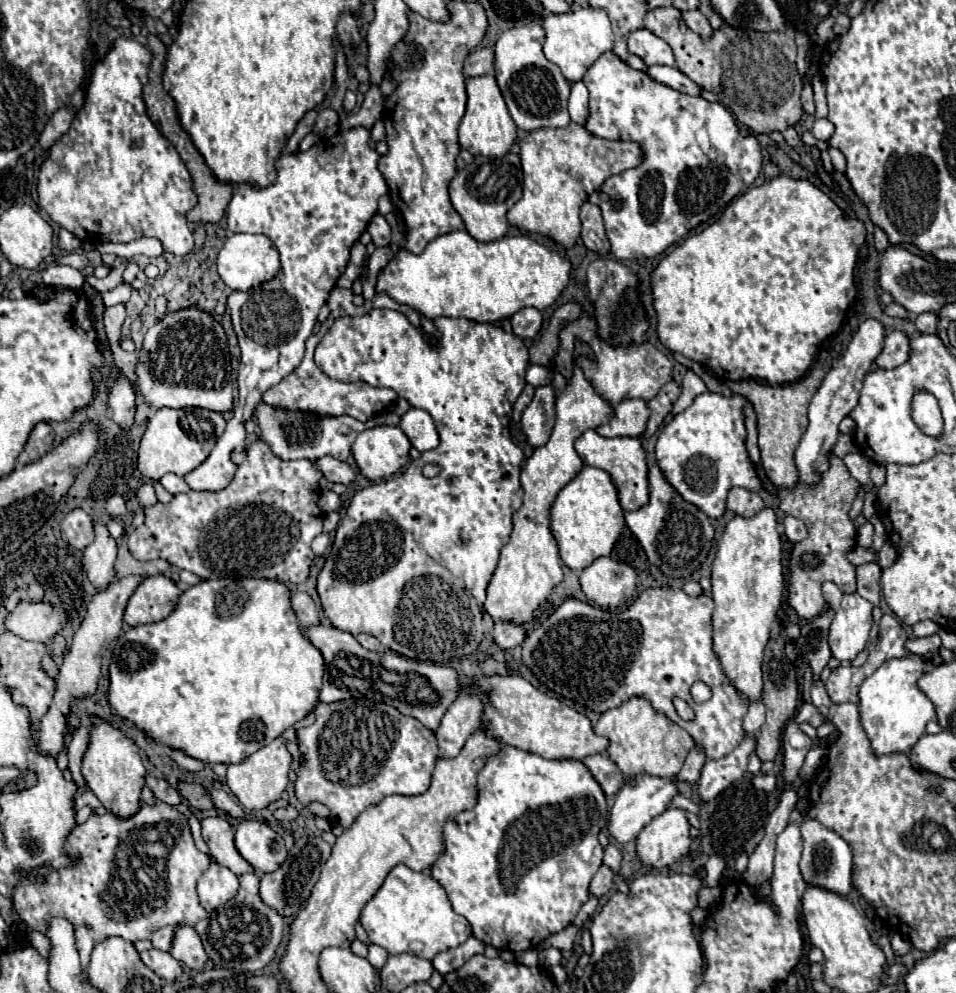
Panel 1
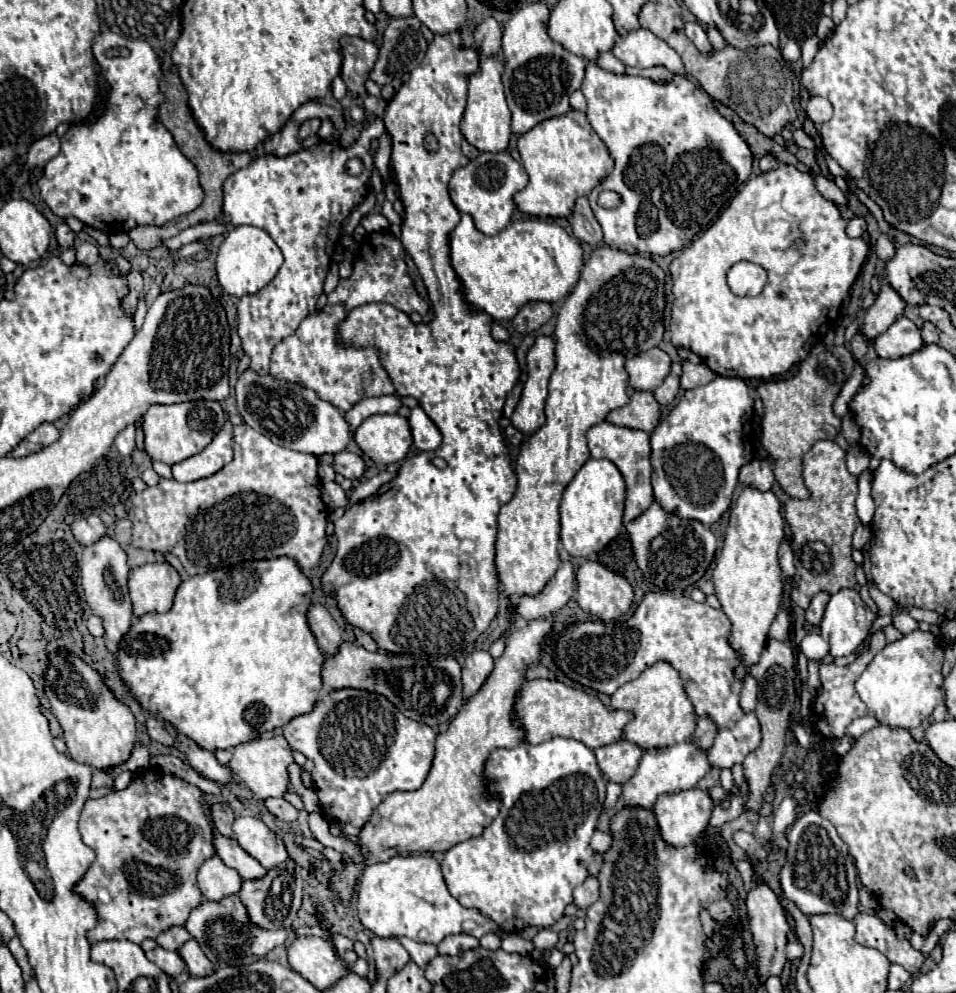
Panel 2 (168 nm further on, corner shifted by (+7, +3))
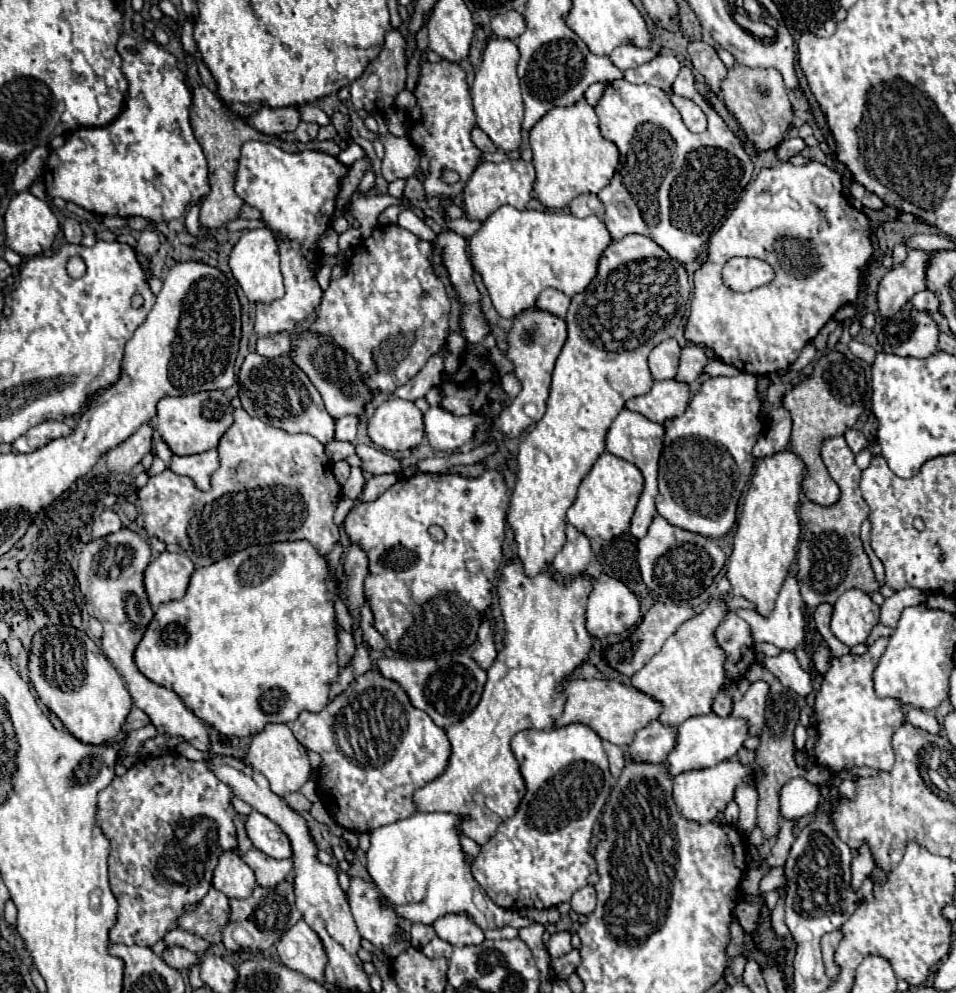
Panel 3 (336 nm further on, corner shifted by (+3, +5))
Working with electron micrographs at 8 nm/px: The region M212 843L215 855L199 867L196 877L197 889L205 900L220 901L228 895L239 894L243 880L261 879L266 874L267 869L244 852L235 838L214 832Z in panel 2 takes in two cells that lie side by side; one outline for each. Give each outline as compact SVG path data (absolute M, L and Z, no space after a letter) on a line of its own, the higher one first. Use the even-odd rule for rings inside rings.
M214 832L212 843L215 855L220 857L227 867L235 869L242 880L261 879L266 874L267 869L244 852L235 838L225 837L225 835Z
M216 855L199 867L196 879L197 889L208 901L220 901L228 895L239 894L243 882L240 874Z

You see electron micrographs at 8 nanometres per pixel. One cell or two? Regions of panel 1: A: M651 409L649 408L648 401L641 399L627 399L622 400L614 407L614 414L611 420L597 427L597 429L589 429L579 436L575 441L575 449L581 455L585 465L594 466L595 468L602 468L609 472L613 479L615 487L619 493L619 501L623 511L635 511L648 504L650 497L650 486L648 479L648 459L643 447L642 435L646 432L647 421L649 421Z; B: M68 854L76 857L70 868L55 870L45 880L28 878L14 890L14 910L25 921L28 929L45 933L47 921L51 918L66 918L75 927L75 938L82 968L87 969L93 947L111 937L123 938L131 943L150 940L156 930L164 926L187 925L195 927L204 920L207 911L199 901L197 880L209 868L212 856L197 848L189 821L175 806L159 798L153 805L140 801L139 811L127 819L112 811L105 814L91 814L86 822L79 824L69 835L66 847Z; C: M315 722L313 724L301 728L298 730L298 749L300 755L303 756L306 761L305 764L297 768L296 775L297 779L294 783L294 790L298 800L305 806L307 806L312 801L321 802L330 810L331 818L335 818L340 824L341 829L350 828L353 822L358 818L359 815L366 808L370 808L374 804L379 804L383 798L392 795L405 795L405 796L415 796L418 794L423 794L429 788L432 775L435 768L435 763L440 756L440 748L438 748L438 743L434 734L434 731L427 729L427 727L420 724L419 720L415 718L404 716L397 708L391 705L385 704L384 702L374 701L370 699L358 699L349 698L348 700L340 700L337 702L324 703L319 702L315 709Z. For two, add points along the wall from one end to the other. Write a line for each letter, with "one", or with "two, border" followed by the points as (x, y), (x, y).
A: two, border (595, 430), (607, 437), (630, 435), (641, 438)
B: one
C: one

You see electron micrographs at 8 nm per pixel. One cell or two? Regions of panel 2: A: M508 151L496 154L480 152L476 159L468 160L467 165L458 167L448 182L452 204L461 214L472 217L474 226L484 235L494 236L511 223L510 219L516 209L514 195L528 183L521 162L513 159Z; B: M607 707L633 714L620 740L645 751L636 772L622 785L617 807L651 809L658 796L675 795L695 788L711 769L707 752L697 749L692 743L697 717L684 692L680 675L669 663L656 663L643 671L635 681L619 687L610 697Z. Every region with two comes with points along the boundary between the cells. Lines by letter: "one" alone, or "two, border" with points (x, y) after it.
A: one
B: two, border (690, 740), (664, 748), (652, 748), (645, 752)

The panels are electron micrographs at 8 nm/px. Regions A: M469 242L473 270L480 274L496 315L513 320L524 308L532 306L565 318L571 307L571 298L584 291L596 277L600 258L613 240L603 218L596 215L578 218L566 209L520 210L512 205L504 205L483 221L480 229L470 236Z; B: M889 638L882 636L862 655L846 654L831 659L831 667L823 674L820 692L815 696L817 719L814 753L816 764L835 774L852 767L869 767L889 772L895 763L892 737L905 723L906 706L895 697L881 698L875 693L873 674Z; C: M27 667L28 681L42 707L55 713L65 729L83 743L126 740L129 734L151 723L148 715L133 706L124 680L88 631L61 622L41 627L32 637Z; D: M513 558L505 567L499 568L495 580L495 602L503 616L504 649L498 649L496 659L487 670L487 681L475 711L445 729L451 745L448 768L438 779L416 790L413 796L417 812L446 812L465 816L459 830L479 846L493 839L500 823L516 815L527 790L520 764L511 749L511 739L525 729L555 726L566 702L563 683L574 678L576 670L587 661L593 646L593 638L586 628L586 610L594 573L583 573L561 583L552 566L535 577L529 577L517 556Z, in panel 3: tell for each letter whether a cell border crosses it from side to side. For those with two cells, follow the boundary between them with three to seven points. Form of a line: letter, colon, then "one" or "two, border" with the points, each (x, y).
A: two, border (571, 297), (555, 287), (547, 287), (535, 300), (535, 305)
B: one
C: two, border (133, 706), (129, 709), (121, 726), (121, 731), (126, 736)
D: one

